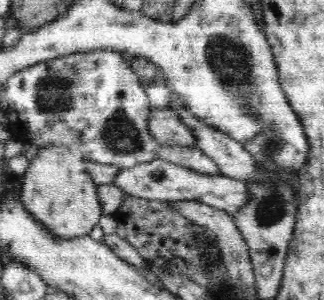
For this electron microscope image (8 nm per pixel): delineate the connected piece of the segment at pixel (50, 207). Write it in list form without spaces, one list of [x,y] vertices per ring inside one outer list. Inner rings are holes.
[[[71,132],[60,133],[55,144],[39,149],[23,176],[20,193],[23,208],[61,239],[89,236],[102,216],[98,187],[84,166],[87,160],[81,151],[81,137]]]

